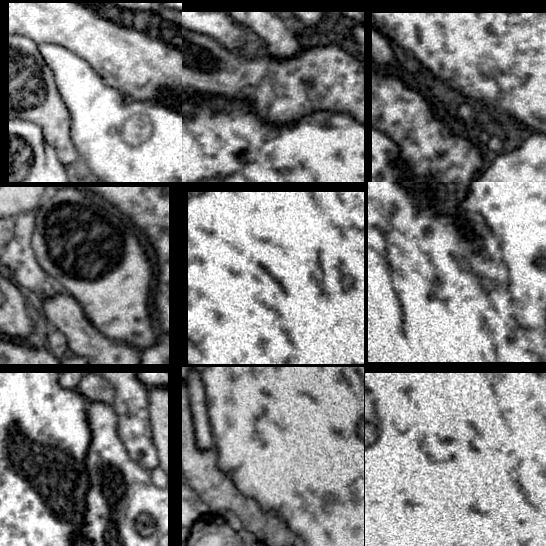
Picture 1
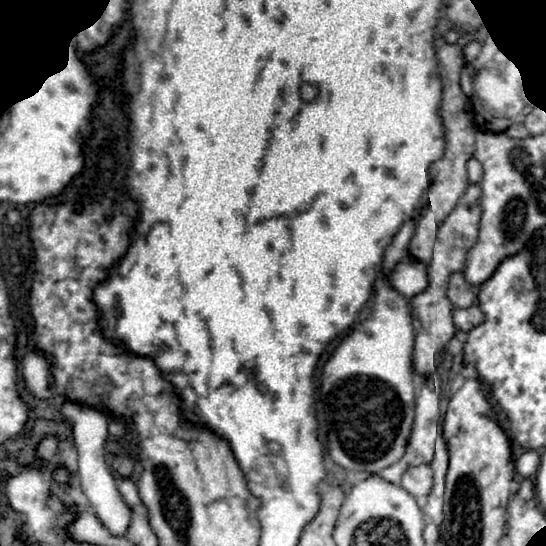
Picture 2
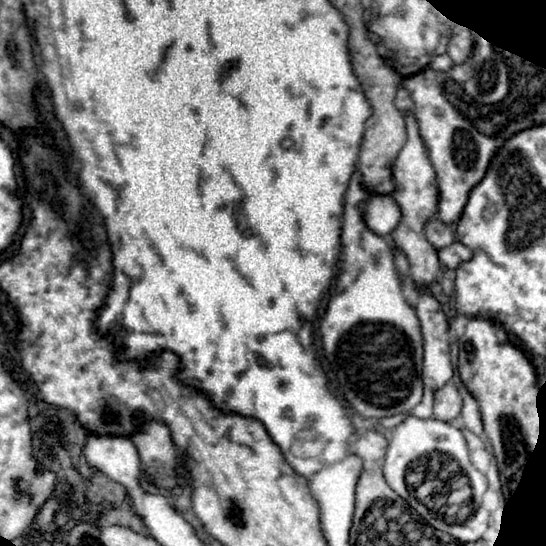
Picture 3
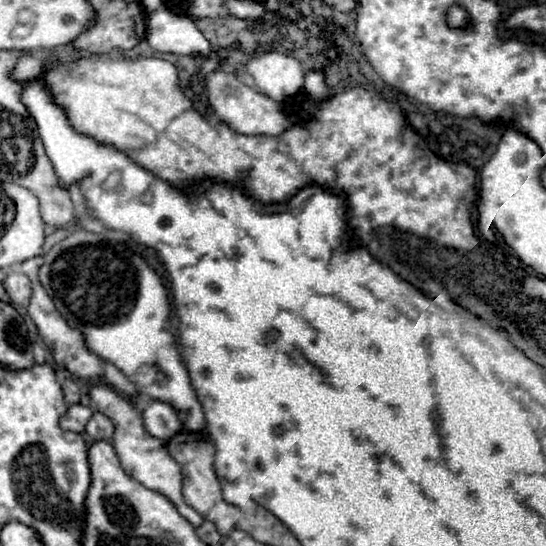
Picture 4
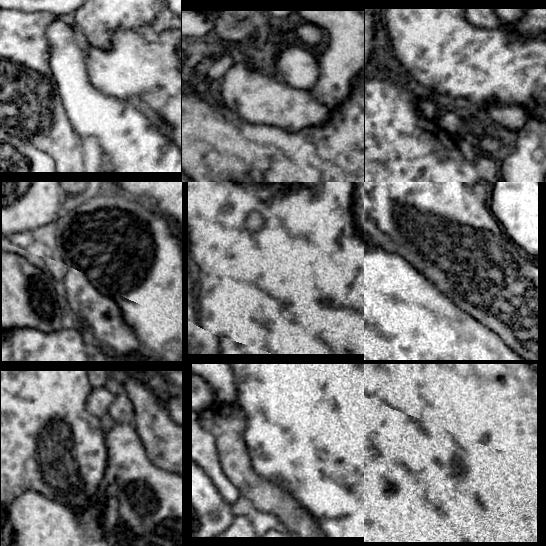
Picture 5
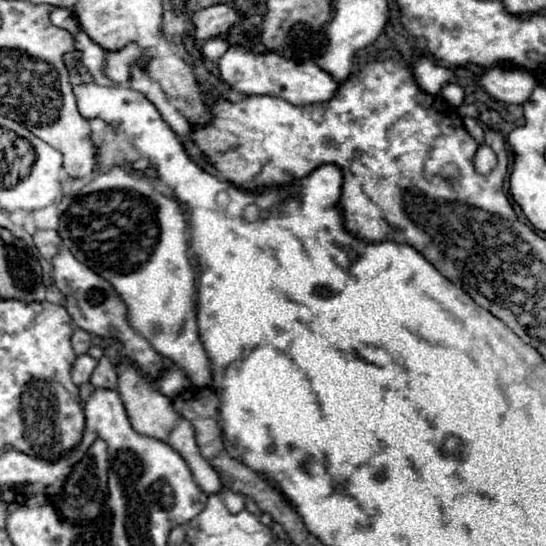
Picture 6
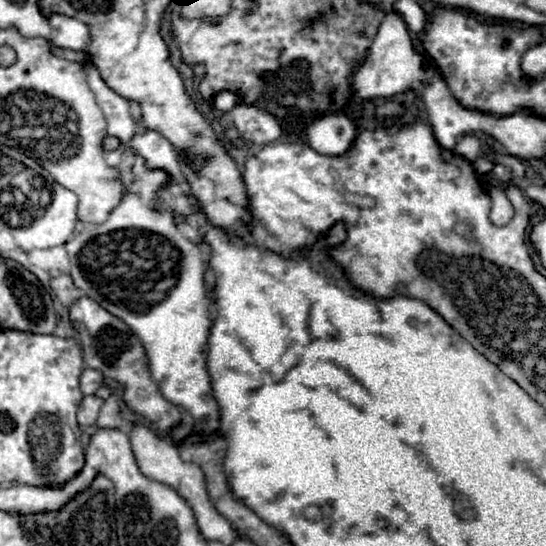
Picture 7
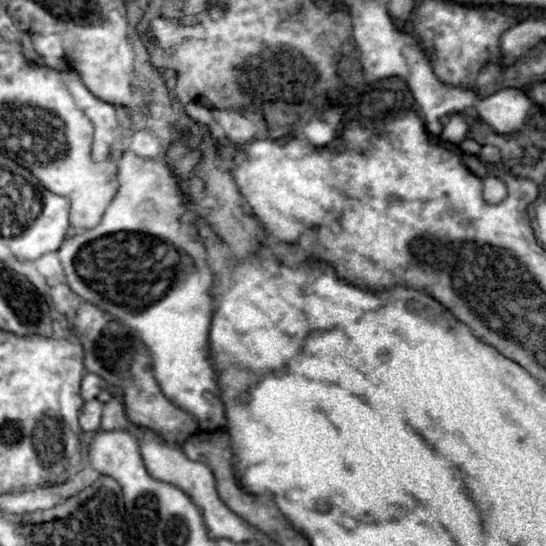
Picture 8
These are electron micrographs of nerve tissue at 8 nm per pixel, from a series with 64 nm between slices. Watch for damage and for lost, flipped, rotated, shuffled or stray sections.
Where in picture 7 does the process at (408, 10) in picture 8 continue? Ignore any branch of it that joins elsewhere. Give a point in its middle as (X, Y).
(407, 7)

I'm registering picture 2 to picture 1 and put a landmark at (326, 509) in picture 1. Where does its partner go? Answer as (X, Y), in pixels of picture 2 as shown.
(394, 63)

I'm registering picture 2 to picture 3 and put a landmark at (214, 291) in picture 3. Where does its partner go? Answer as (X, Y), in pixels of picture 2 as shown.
(231, 295)

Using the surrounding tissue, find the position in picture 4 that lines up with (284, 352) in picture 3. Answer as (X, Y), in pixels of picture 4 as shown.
(179, 249)

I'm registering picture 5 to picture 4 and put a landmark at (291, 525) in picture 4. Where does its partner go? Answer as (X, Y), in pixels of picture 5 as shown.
(312, 511)

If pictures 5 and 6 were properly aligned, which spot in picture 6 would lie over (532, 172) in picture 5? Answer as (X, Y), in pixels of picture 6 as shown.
(535, 144)

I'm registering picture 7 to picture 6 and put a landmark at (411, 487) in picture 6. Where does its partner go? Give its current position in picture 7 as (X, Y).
(417, 538)

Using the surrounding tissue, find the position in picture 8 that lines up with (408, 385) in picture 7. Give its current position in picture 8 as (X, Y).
(410, 371)

